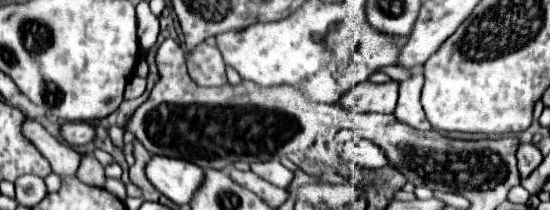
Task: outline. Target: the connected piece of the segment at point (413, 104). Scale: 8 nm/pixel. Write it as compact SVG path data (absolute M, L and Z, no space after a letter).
M418 67L412 71L412 77L406 81L400 81L400 97L396 105L396 119L414 127L414 129L430 129L430 121L424 115L424 109L420 105L420 91L424 85L424 69Z

